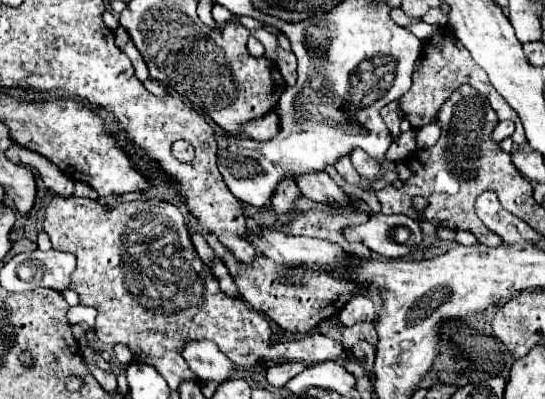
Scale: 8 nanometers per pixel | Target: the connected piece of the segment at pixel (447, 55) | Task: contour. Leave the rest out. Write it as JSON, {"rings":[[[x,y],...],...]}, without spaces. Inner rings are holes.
{"rings":[[[438,31],[428,41],[428,47],[426,47],[424,55],[420,57],[420,69],[416,69],[416,73],[412,75],[412,87],[400,99],[402,101],[402,113],[404,113],[404,117],[412,123],[412,127],[418,127],[418,129],[424,127],[438,113],[442,101],[446,101],[450,97],[450,93],[454,93],[454,89],[458,89],[462,83],[468,83],[474,89],[478,89],[480,93],[484,93],[490,99],[492,109],[498,113],[498,119],[510,119],[510,121],[514,121],[514,125],[516,125],[516,131],[512,135],[514,149],[524,147],[526,145],[524,129],[522,129],[522,123],[518,121],[518,115],[514,113],[514,109],[510,109],[510,105],[506,105],[506,101],[496,93],[496,89],[490,85],[490,81],[486,77],[486,71],[480,69],[470,59],[470,55],[466,55],[466,47],[460,41],[444,41],[444,31]]]}

